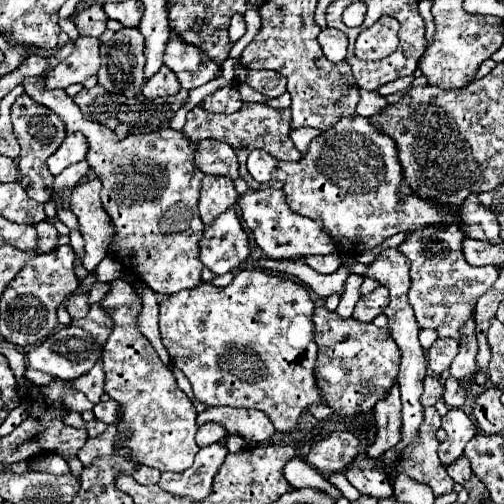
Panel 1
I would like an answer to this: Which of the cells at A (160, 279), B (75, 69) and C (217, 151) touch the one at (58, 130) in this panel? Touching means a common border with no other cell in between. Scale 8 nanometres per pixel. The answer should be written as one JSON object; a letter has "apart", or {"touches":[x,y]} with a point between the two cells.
{"A":{"touches":[49,108]},"B":"apart","C":"apart"}

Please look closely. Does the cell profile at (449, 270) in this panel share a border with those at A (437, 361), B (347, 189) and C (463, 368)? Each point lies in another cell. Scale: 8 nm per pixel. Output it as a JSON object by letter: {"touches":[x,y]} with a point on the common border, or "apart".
{"A":{"touches":[449,337]},"B":{"touches":[438,229]},"C":{"touches":[462,327]}}

